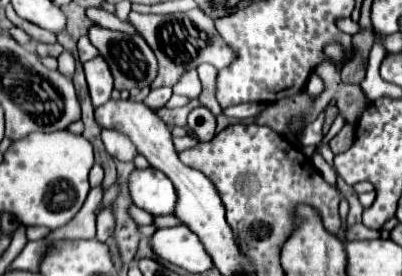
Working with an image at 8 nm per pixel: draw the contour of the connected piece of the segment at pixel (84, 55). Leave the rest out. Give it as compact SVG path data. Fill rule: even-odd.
M87 36L79 38L79 60L81 60L81 62L87 62L87 60L93 60L95 56L99 56L99 52L97 52L97 48L89 42L89 38L87 38Z

